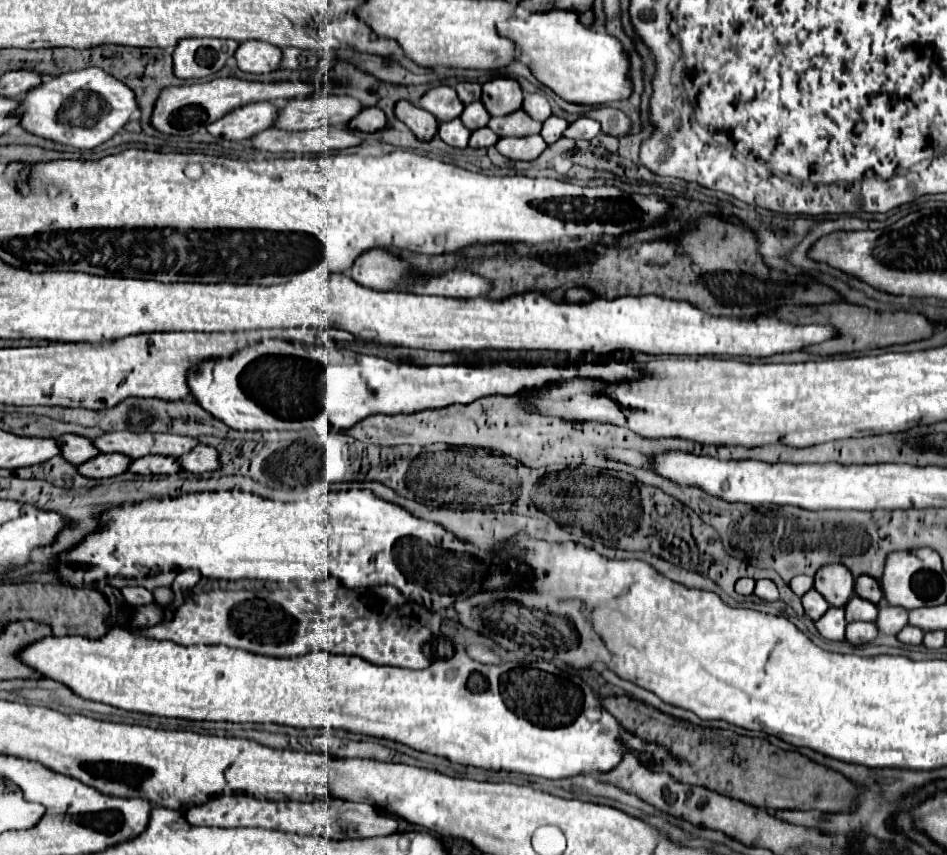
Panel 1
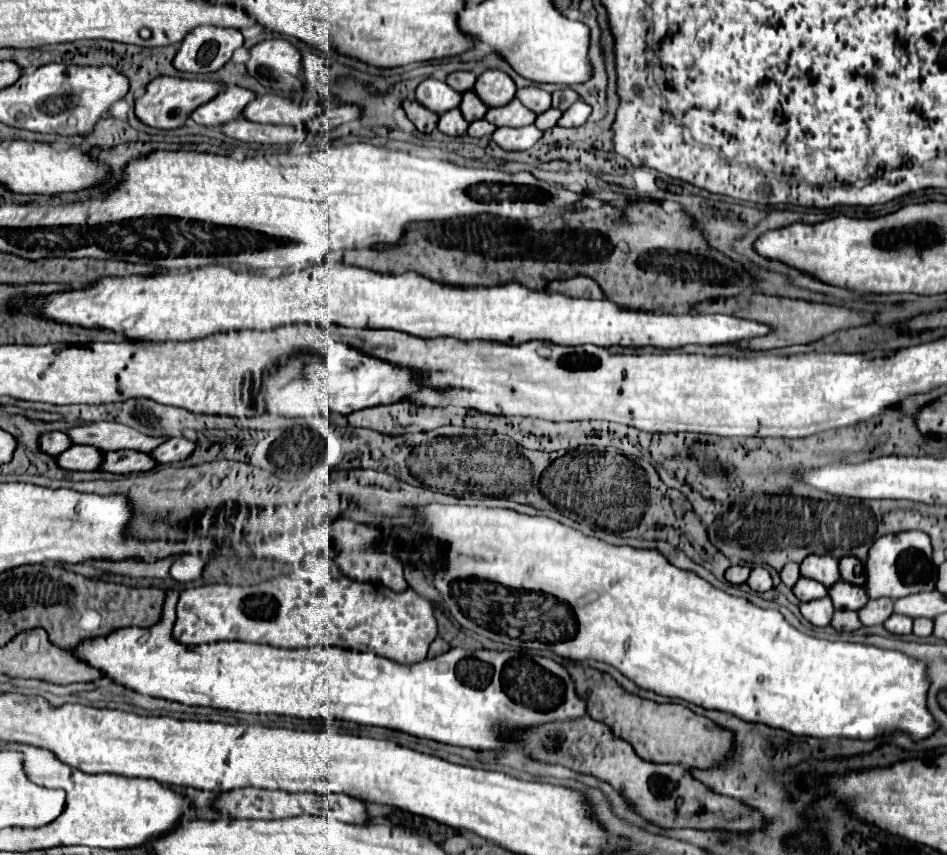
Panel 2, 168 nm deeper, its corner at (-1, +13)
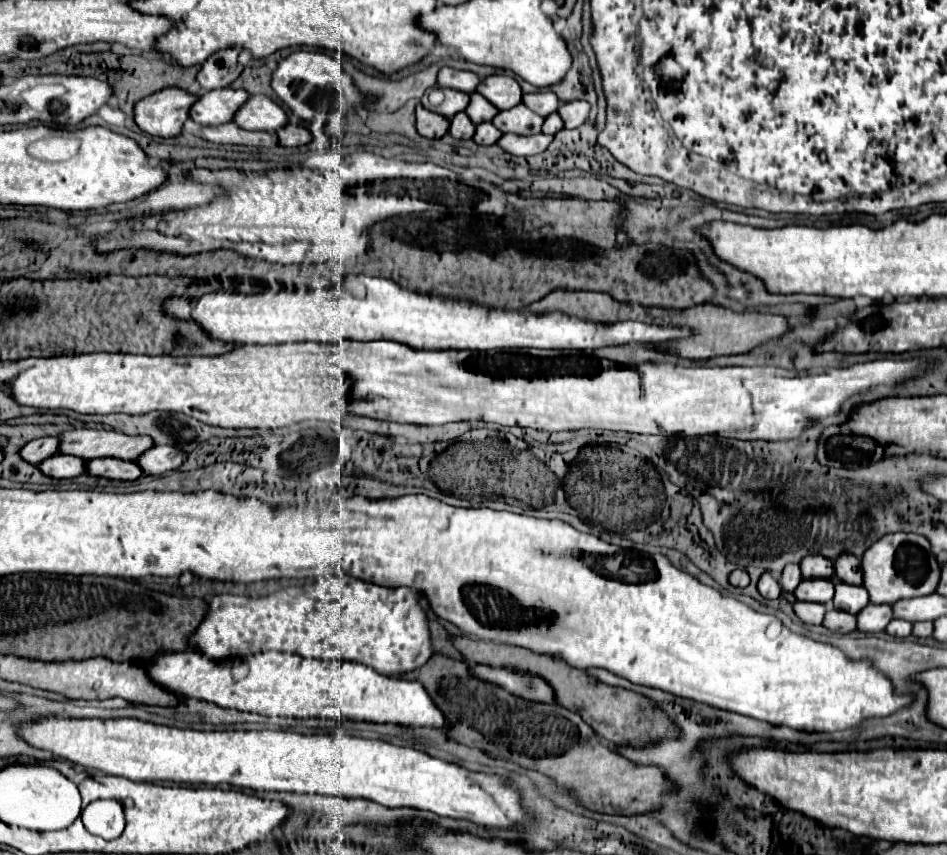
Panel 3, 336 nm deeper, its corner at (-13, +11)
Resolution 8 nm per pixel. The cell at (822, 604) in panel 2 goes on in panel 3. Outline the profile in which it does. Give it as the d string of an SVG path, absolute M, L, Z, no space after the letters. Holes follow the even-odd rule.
M795 602L793 612L805 624L821 624L823 614L827 612L827 606L825 604L815 604L815 602Z

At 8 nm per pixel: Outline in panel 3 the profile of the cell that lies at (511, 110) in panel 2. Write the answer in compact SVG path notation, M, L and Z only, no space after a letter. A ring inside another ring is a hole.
M517 104L509 110L499 112L491 122L503 134L505 132L511 132L511 134L541 134L543 118L537 116L535 112L531 112L525 104Z

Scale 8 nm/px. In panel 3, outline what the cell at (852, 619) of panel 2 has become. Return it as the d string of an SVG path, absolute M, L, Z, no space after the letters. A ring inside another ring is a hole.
M829 610L827 616L823 618L823 626L829 628L831 632L839 632L839 634L849 634L855 630L855 616L841 612L841 610Z

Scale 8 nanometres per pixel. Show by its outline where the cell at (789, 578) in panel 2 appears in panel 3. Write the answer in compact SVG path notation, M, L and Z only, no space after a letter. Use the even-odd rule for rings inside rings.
M787 564L787 566L783 568L779 586L781 586L781 590L785 590L785 592L793 592L793 590L799 586L801 580L803 580L803 578L801 578L799 566L797 566L797 564Z

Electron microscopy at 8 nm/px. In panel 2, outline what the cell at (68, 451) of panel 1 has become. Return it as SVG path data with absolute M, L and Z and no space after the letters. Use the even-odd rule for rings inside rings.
M45 432L39 438L39 444L41 444L43 452L53 454L53 456L59 456L67 448L71 448L71 440L69 440L69 436L65 432Z

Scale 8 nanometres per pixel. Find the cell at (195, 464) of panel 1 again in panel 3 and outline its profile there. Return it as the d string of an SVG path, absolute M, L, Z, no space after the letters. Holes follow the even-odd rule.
M153 446L151 450L145 450L135 464L143 470L145 476L159 476L171 470L177 470L183 460L185 460L185 452L177 450L175 446Z

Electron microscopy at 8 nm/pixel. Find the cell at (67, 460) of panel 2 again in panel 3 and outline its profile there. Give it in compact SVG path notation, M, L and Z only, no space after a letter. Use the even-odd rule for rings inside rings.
M53 454L51 458L37 464L37 468L49 478L75 478L75 476L83 474L85 460L73 458L73 456L63 456L63 454Z

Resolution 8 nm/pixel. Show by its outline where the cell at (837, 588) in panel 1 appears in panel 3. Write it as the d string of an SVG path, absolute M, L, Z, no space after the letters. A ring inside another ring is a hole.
M817 554L803 558L799 568L801 568L803 578L833 578L833 574L835 574L833 562L823 556L817 556Z

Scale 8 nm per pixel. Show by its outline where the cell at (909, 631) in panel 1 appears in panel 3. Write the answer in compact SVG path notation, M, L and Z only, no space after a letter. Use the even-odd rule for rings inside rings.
M891 620L891 622L887 624L885 632L887 632L889 636L895 636L895 638L905 638L905 636L911 634L911 628L913 628L913 624L907 622L907 620Z

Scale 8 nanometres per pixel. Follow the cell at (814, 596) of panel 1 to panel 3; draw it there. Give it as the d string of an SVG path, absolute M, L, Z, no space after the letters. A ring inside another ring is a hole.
M803 580L797 588L795 588L795 598L803 600L803 602L819 602L819 604L827 604L833 600L833 580Z

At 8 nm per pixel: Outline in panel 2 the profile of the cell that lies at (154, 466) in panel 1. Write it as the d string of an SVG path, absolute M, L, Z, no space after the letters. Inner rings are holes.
M107 452L101 470L127 474L127 472L147 472L157 468L157 462L151 454L145 452Z

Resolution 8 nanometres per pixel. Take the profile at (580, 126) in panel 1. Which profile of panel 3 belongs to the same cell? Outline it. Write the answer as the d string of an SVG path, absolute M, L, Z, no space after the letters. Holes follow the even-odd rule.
M583 100L571 102L571 104L563 104L557 108L557 114L563 118L565 128L577 128L583 122L587 122L587 114L589 114L589 104Z

